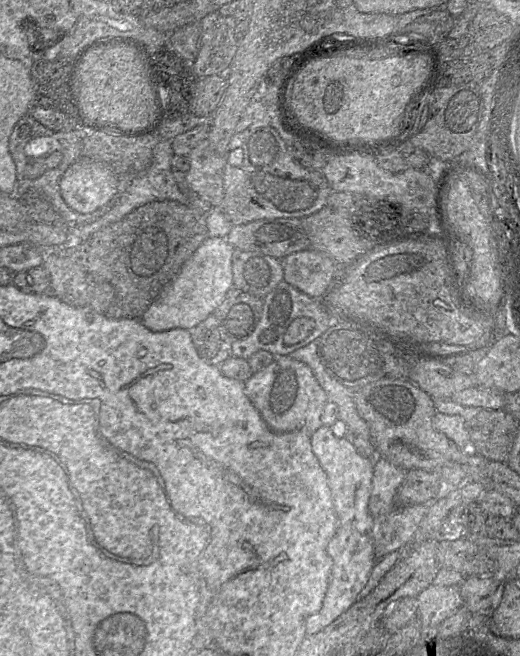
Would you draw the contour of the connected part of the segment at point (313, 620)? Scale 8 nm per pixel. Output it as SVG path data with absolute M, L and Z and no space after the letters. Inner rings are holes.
M341 424L331 427L322 425L311 434L311 446L328 478L337 516L337 530L328 545L328 553L333 560L328 589L320 611L306 620L306 635L323 630L356 602L377 561L371 538L373 518L368 508L376 462L358 453L345 438Z

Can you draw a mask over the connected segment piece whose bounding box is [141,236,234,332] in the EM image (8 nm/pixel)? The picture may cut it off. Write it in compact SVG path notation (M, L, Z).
M208 236L145 311L141 323L150 331L162 332L177 328L192 329L205 320L233 286L233 250L226 237Z

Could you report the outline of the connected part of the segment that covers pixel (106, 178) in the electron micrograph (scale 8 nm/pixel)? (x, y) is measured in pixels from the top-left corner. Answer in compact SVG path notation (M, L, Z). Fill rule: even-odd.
M80 158L63 174L60 190L66 204L87 214L109 203L119 192L119 176L106 164Z

